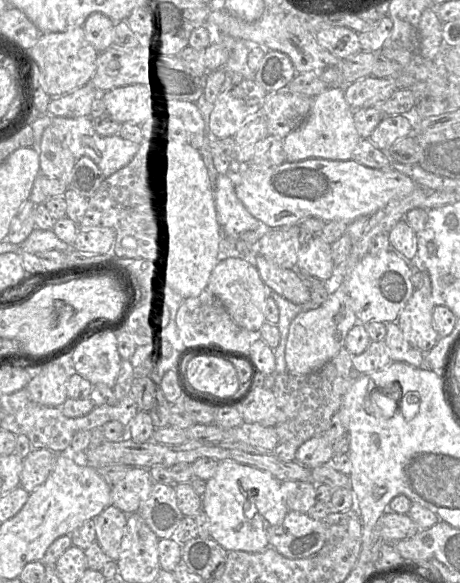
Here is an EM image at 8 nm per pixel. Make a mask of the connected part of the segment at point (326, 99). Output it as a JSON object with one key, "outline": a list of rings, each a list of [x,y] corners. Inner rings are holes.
{"outline":[[[329,87],[314,98],[306,120],[283,139],[283,148],[286,160],[290,162],[311,158],[345,161],[352,159],[353,151],[361,139],[344,89]]]}

